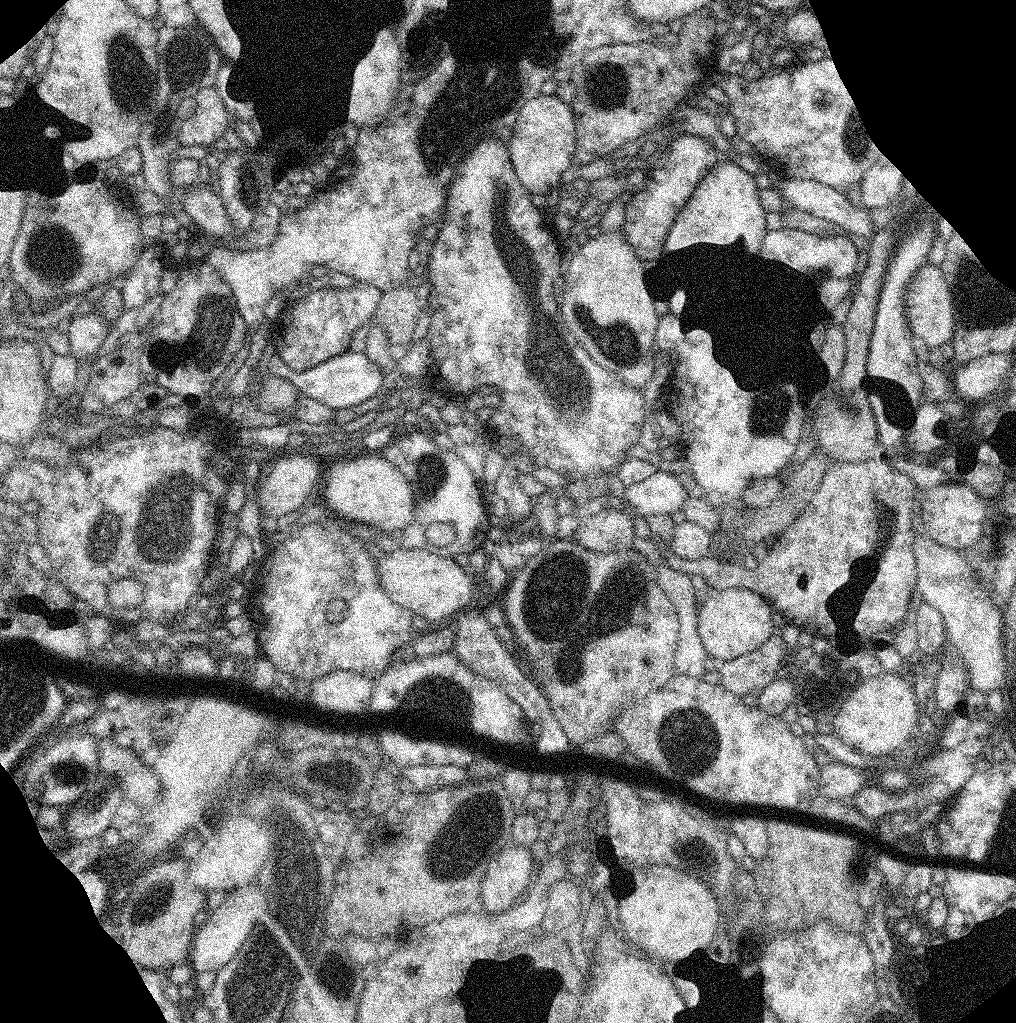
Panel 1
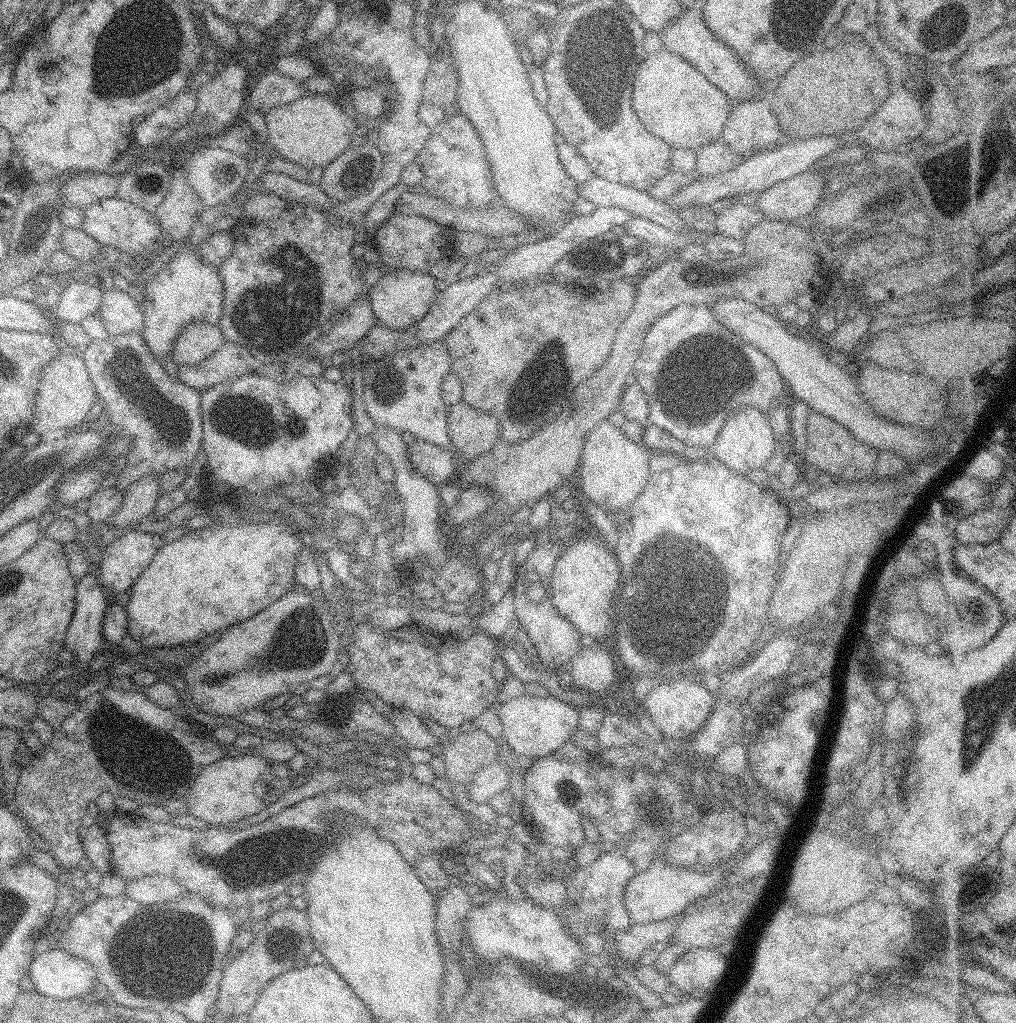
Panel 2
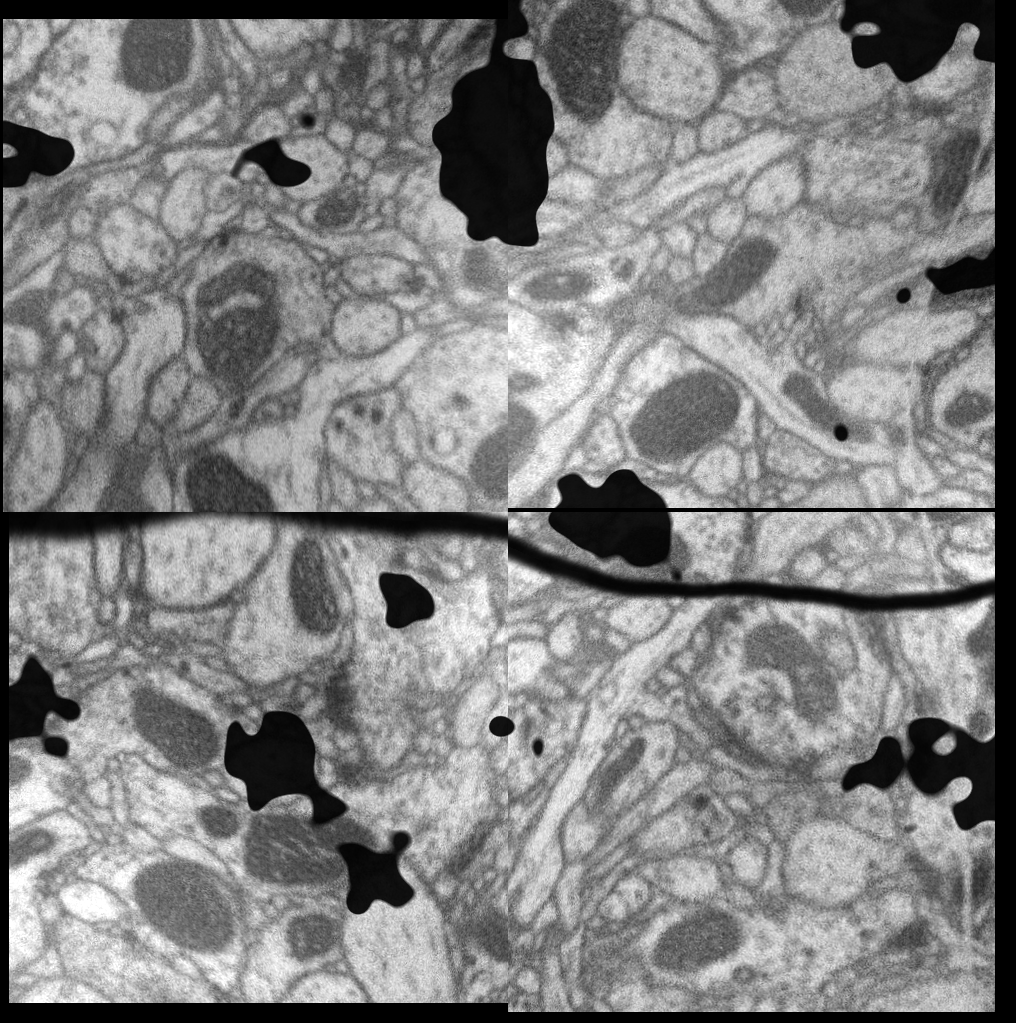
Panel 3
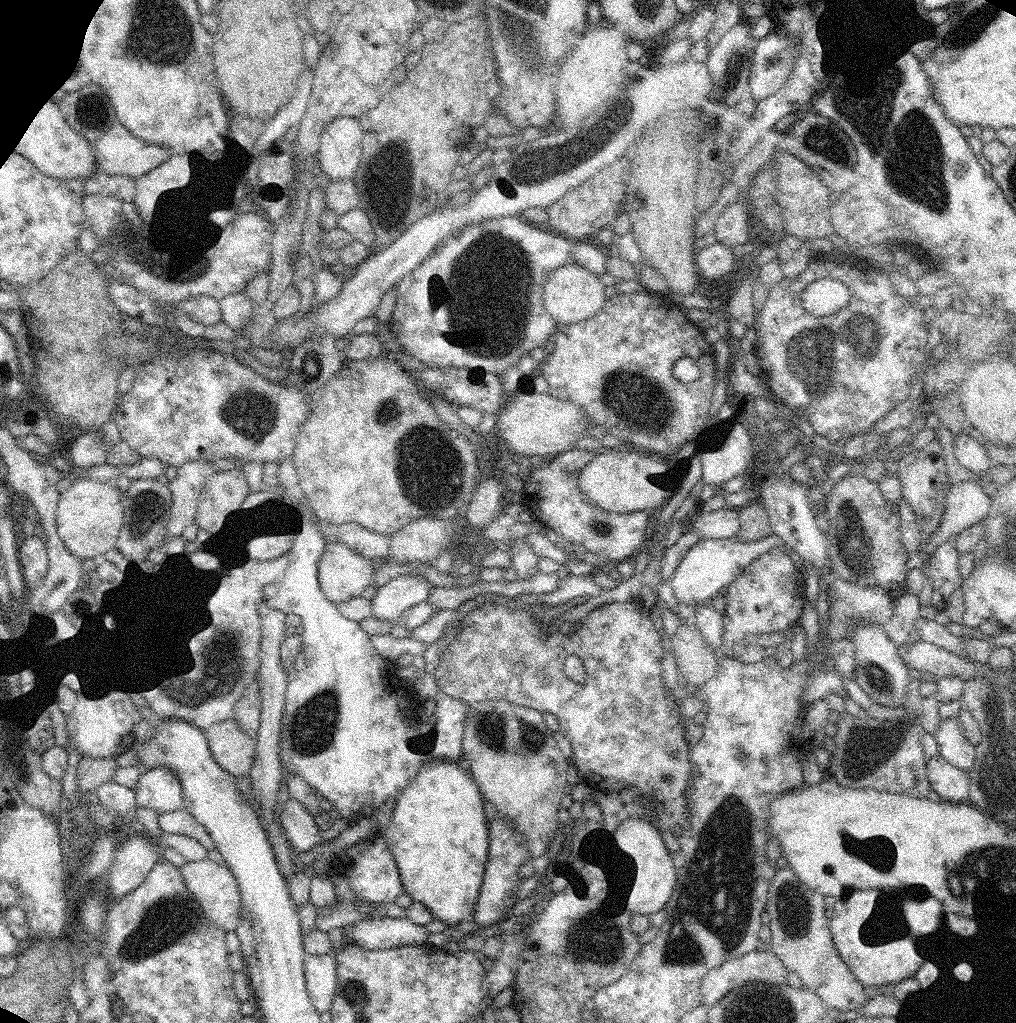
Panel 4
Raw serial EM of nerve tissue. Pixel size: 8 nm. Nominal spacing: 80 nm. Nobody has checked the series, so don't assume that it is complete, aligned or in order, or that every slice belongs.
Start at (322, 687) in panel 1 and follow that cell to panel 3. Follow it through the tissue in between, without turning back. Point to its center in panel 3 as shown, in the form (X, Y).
(718, 470)

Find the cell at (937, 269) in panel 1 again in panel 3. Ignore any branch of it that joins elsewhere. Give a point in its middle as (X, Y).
(42, 462)

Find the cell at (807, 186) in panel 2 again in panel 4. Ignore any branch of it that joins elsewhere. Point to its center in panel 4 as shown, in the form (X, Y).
(340, 147)

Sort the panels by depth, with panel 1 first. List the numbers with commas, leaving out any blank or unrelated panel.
1, 4, 3, 2

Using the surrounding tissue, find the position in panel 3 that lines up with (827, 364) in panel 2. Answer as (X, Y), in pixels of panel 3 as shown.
(795, 377)

